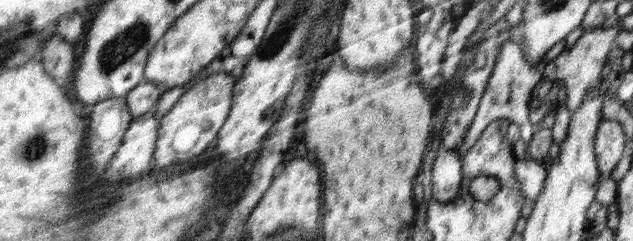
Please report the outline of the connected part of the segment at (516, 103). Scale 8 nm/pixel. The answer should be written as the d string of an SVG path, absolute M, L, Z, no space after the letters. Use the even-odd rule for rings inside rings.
M508 38L497 57L497 62L495 63L489 82L486 84L486 89L481 97L473 123L469 127L467 134L463 137L463 140L466 142L461 143L460 147L457 148L460 158L462 159L468 153L470 149L469 144L479 140L485 127L494 121L508 120L510 123L519 125L521 128L521 140L529 142L532 139L536 127L529 122L530 108L528 106L528 100L530 100L530 95L534 93L535 85L544 76L544 70L533 68L524 59L521 46Z

